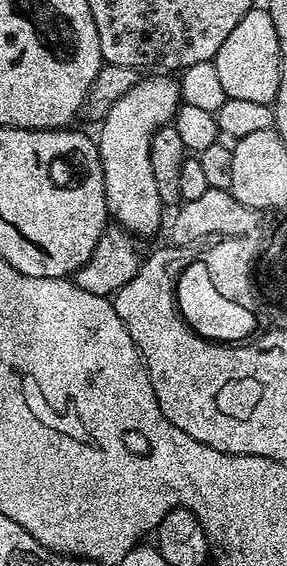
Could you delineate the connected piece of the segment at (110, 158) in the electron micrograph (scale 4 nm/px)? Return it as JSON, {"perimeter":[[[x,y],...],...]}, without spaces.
{"perimeter":[[[143,76],[126,94],[121,95],[115,105],[100,122],[102,134],[97,134],[96,144],[104,171],[104,195],[106,212],[127,233],[135,238],[150,237],[162,225],[164,206],[160,191],[156,191],[156,175],[152,175],[150,140],[163,125],[175,119],[174,112],[182,101],[182,90],[173,76]]]}

